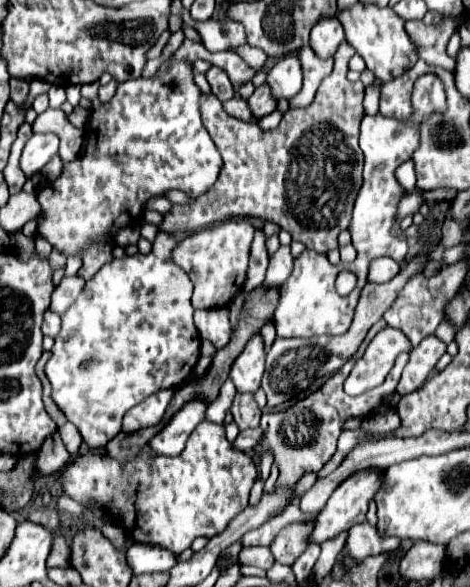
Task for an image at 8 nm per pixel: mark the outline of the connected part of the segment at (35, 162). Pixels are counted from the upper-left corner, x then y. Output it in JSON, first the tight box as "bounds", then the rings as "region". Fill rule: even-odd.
{"bounds":[21,134,59,176],"region":[[[33,134],[21,154],[21,170],[31,176],[37,174],[59,150],[57,134]]]}

